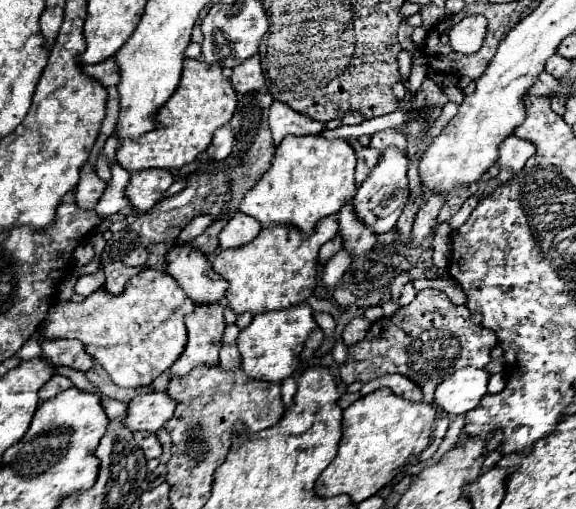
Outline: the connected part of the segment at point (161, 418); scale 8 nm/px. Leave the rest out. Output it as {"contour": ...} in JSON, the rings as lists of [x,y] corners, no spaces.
{"contour":[[[160,391],[142,393],[128,403],[126,427],[132,433],[136,431],[158,433],[172,417],[174,417],[174,399],[170,399],[170,395]]]}

